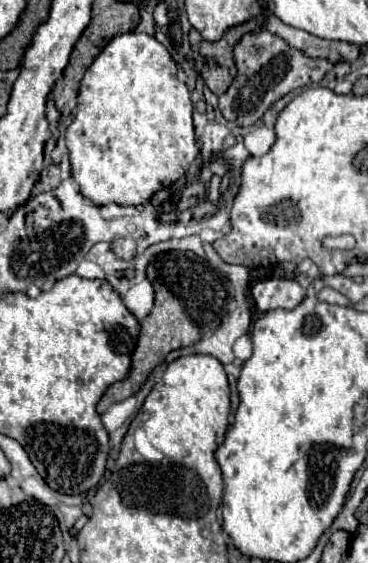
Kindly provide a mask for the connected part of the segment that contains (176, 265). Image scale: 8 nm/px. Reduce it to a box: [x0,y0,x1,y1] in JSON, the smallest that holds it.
[97,243,229,415]

